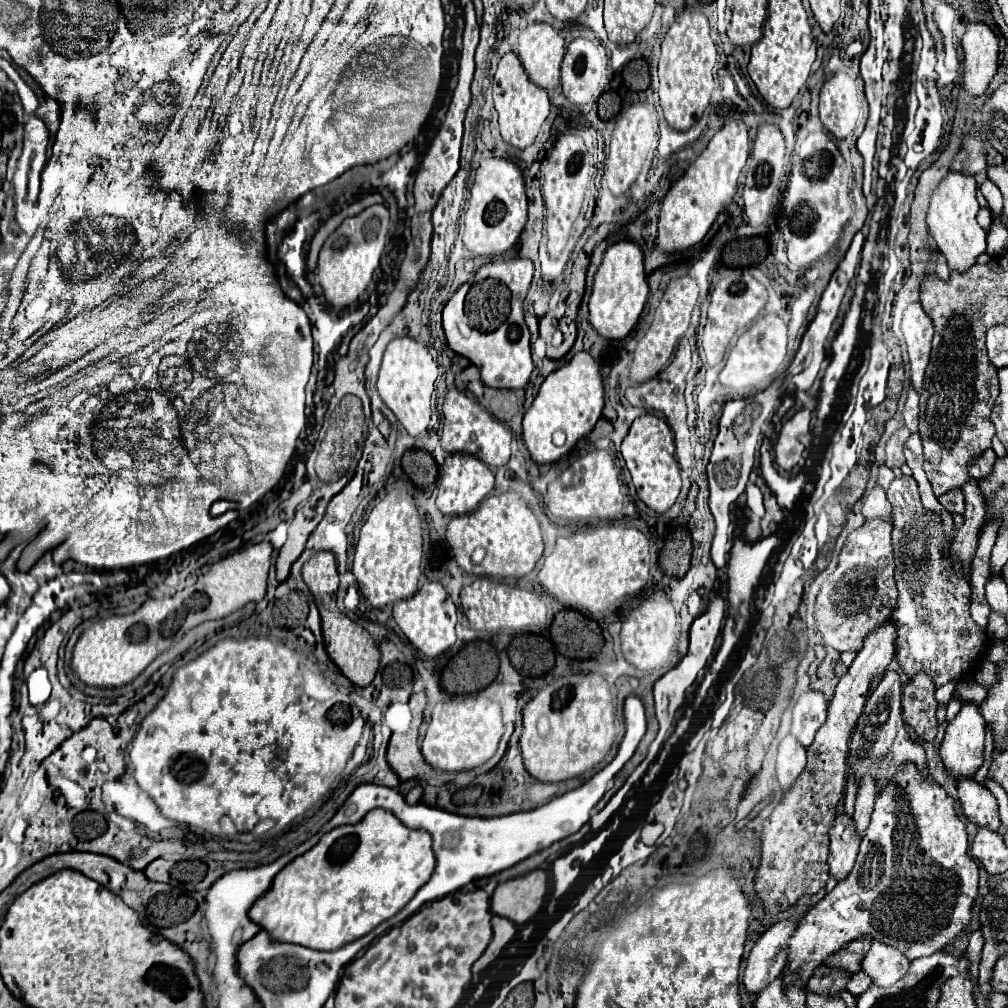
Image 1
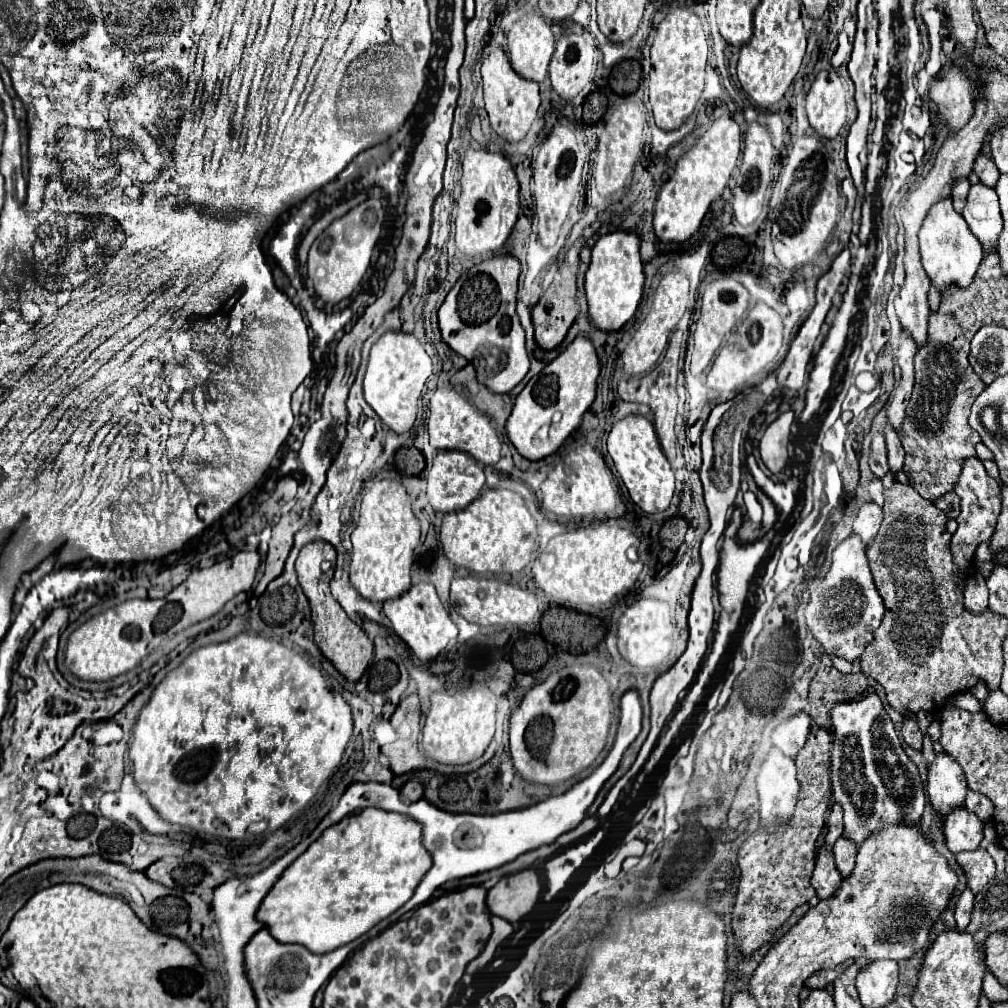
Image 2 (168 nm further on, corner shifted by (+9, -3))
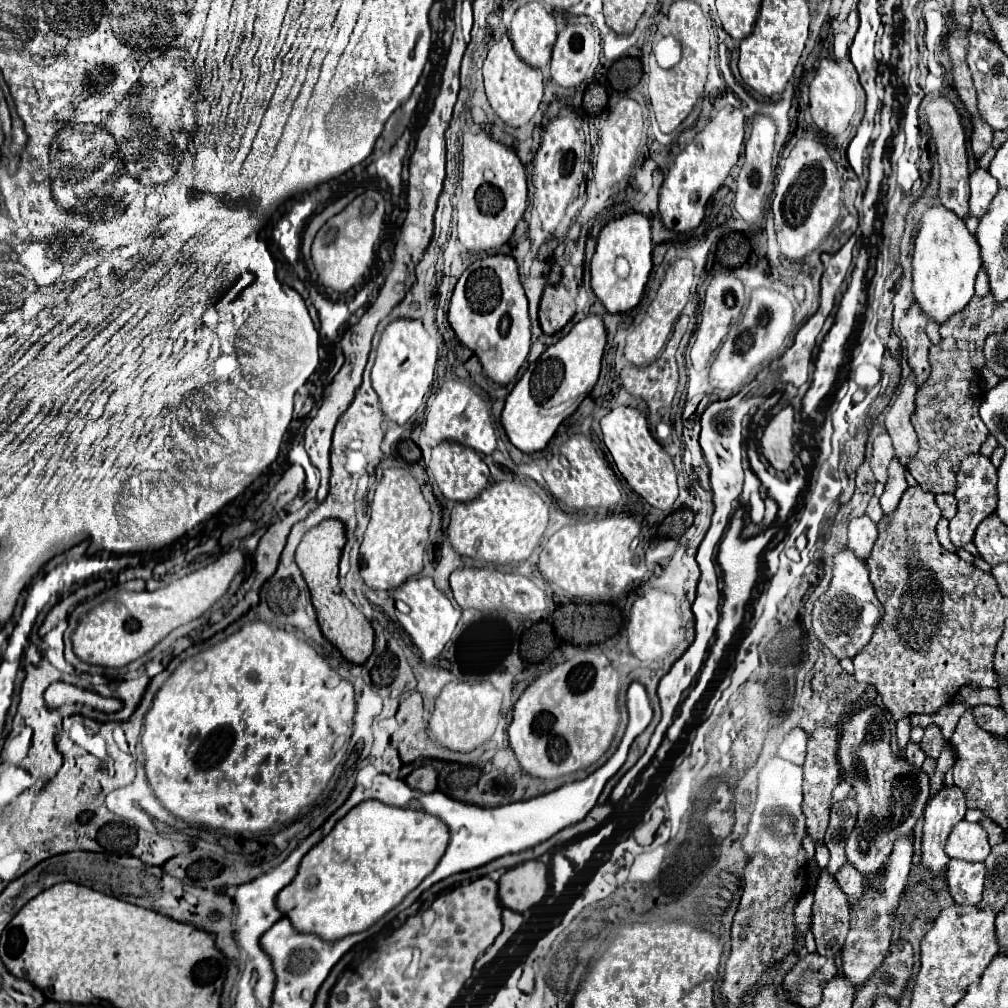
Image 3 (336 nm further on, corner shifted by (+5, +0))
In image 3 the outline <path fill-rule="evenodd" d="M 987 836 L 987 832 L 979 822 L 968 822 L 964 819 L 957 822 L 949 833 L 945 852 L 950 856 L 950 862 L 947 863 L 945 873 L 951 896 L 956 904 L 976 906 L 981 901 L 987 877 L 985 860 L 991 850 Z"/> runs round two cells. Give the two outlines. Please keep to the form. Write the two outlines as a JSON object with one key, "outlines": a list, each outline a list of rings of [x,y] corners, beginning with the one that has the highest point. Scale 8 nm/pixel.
{"outlines":[[[[960,820],[949,833],[945,852],[950,858],[968,860],[968,862],[984,862],[991,850],[987,836],[987,832],[979,822]]],[[[950,858],[945,873],[951,896],[956,904],[979,905],[987,877],[985,861],[968,862]]]]}

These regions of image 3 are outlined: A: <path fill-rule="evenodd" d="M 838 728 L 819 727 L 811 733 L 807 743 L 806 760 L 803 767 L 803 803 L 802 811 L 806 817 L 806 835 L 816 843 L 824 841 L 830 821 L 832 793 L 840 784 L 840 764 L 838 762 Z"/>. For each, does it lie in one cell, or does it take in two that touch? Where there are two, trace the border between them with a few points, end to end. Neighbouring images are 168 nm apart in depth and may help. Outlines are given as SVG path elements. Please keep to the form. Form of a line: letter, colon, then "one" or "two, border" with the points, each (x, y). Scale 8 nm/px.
A: one

